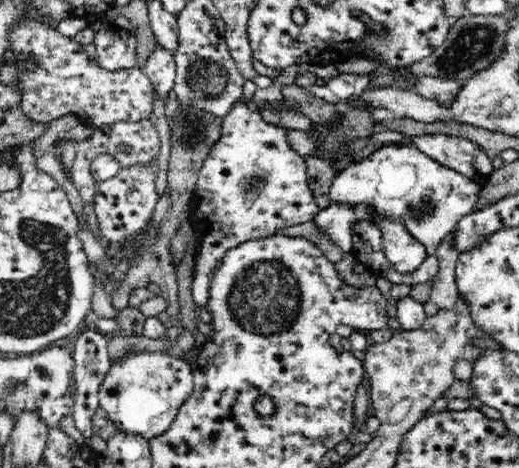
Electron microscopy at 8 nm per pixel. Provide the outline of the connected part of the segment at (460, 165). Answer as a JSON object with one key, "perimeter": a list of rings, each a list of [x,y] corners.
{"perimeter":[[[444,134],[421,135],[411,138],[411,143],[431,159],[473,182],[481,182],[493,173],[493,165],[483,148],[468,139]]]}

